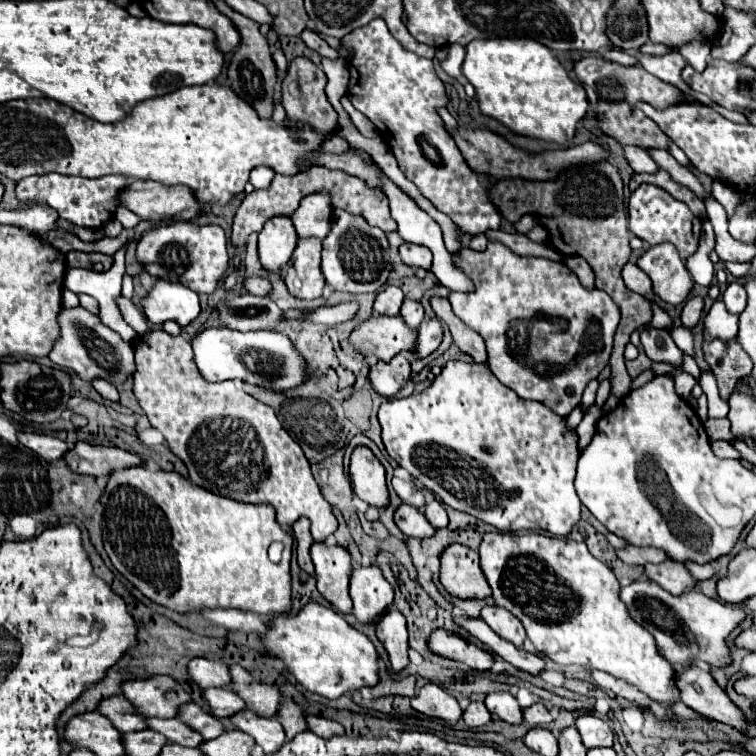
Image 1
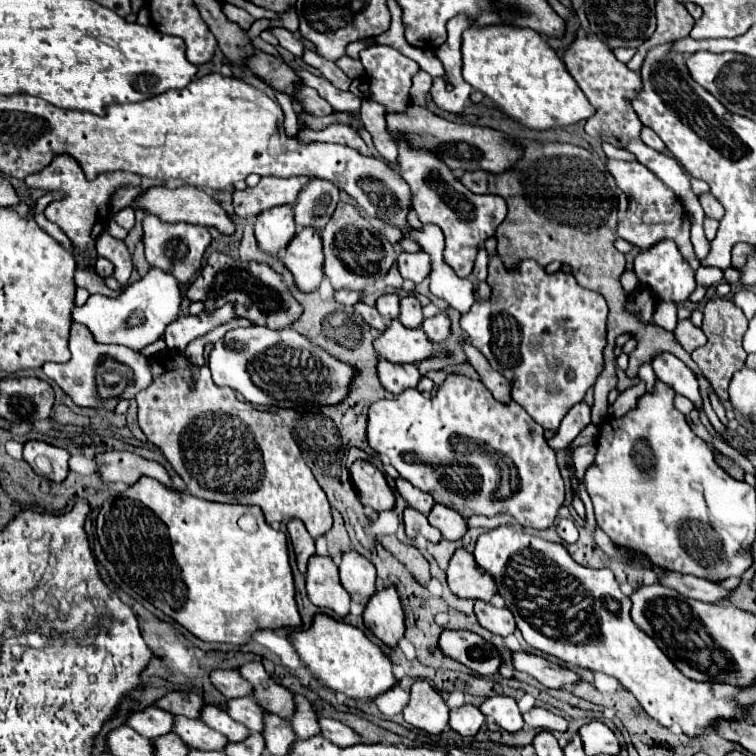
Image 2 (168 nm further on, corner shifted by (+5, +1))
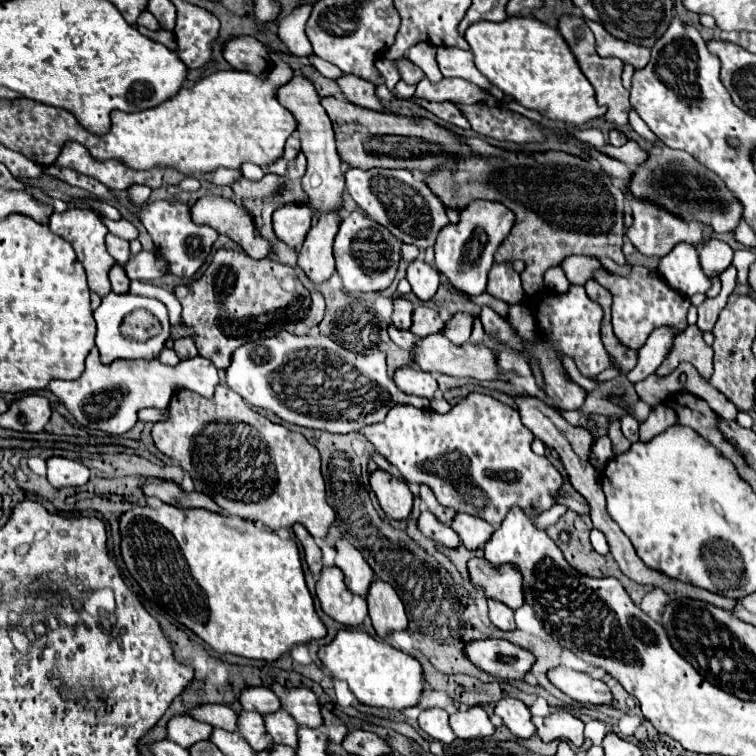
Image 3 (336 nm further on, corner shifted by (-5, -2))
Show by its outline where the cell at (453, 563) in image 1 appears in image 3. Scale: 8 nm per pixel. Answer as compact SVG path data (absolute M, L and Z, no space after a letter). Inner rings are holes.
M473 558L469 562L471 582L485 588L485 596L507 604L511 610L517 610L525 604L523 596L523 574L513 564L493 566L485 558Z

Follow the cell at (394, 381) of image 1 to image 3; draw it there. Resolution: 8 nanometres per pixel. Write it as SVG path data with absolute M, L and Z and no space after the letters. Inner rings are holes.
M413 366L399 368L395 372L393 380L403 392L409 392L409 394L415 394L415 396L423 396L423 398L429 398L429 400L433 400L435 392L439 390L437 380L431 374L419 370L419 368L413 368Z

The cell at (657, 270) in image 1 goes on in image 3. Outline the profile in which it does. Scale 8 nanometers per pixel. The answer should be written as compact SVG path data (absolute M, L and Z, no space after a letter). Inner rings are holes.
M677 244L659 262L659 274L671 288L683 292L683 296L705 294L711 288L711 280L703 274L699 254L693 244Z

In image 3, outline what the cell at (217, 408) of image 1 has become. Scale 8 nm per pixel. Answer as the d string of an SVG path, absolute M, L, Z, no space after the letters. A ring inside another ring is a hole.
M217 386L215 396L209 398L209 400L203 398L203 396L199 396L199 394L195 394L195 392L191 392L191 390L185 390L185 388L177 390L177 392L173 394L173 398L171 398L171 404L169 404L169 418L167 418L165 422L157 422L157 424L153 426L153 442L155 442L155 446L157 446L159 452L163 452L163 454L169 456L169 458L175 458L175 460L181 464L181 468L187 470L187 472L193 476L193 482L195 482L195 490L197 490L197 492L203 492L203 494L207 494L209 498L213 498L213 500L215 500L227 514L231 514L231 516L239 516L239 518L251 520L251 522L261 522L261 524L263 524L265 528L269 528L269 530L291 528L295 522L299 522L299 524L303 524L303 526L309 530L309 534L311 534L313 538L323 538L323 536L327 534L329 526L331 526L333 520L335 520L335 512L333 512L333 508L331 508L331 506L327 504L327 500L325 500L325 478L323 478L323 474L321 474L321 456L319 456L319 450L317 450L315 446L311 446L311 444L305 440L303 434L291 432L291 430L287 430L287 428L281 426L281 424L273 424L273 422L269 422L265 416L261 416L259 412L251 410L251 408L247 406L247 402L245 402L239 394L235 394L231 388L227 388L227 386Z

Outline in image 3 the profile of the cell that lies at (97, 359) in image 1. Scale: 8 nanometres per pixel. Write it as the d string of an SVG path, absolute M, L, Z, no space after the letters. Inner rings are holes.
M93 348L85 360L85 370L77 380L51 380L49 390L65 404L69 414L75 418L77 426L81 426L85 430L101 430L101 432L117 436L117 434L129 432L137 424L137 412L141 408L167 408L173 388L191 388L193 392L197 392L205 398L211 398L215 394L217 384L219 384L217 368L211 364L211 360L201 358L201 356L183 360L175 368L165 366L159 360L117 360L115 364L105 366L99 360L99 350Z

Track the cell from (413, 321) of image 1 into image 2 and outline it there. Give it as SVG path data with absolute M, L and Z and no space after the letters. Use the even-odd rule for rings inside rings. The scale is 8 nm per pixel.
M415 295L403 297L401 299L401 315L399 315L401 323L405 327L419 327L423 323L423 313L421 313L421 305L419 299Z

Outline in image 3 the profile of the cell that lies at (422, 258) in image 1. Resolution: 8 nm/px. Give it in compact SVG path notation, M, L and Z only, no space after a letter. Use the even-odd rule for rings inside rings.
M413 260L407 266L407 280L411 284L413 294L423 302L431 300L433 294L437 292L437 286L439 286L437 270L433 266L425 264L423 260Z

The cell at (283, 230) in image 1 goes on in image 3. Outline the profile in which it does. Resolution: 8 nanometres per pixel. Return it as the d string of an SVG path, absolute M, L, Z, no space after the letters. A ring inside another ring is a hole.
M283 204L273 212L273 230L279 240L299 250L313 222L313 208L307 204Z

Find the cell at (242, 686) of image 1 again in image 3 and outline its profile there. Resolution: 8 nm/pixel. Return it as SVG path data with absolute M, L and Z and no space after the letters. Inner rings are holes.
M273 684L271 690L279 696L283 710L287 710L299 726L319 728L323 724L319 700L311 688L285 688L281 684Z

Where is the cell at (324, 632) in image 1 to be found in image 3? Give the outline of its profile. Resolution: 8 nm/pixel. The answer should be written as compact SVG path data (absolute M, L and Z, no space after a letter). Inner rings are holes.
M341 630L329 646L319 650L319 658L325 668L337 680L345 680L349 690L357 696L361 704L387 708L387 710L405 710L419 704L423 692L423 668L417 658L395 650L387 642L377 642L361 630Z

